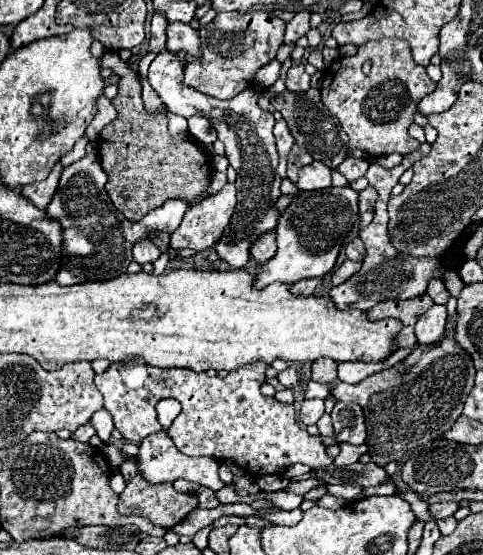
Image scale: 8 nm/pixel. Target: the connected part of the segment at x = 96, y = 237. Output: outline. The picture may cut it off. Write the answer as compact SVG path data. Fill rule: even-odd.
M94 143L86 147L86 155L78 163L62 171L60 185L46 209L46 215L58 219L62 225L62 265L56 273L56 283L59 285L69 286L86 281L114 279L126 273L132 261L132 245L138 239L148 237L158 227L172 233L180 225L186 209L194 205L184 199L168 199L162 207L148 213L138 223L132 223L124 219L120 211L114 209L108 193L104 191L104 183L106 173L100 167L98 149Z

